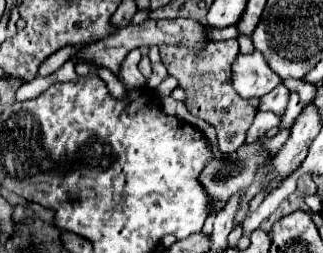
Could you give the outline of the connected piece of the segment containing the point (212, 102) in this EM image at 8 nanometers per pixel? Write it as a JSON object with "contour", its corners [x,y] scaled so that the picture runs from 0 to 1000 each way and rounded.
{"contour":[[[734,158],[659,166],[659,182],[635,198],[635,229],[598,229],[598,213],[573,213],[573,198],[548,198],[548,182],[498,182],[492,206],[517,285],[542,300],[554,340],[573,356],[585,443],[672,506],[678,585],[703,585],[703,601],[734,593],[734,577],[759,561],[759,522],[777,498],[802,419],[796,387],[783,395],[746,387],[709,324],[721,229],[734,229],[740,213],[740,166]]]}

